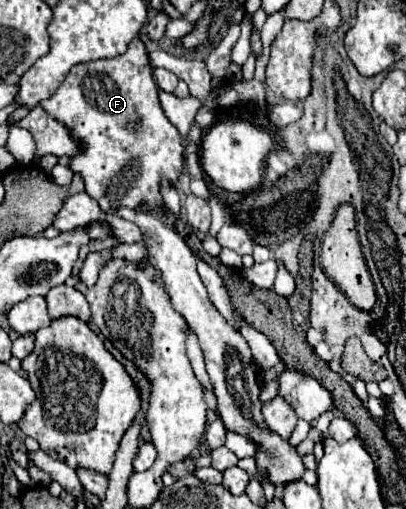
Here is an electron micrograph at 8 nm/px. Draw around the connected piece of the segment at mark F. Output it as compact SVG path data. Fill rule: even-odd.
M134 37L134 39L132 39L132 47L130 47L124 55L118 55L118 57L114 57L114 59L98 59L98 61L78 63L78 65L68 73L68 77L62 81L62 85L60 85L48 99L40 101L40 105L42 105L52 117L60 119L66 127L70 127L70 131L74 133L74 137L80 139L80 141L84 143L84 153L82 153L80 157L72 157L72 165L70 165L70 169L72 169L74 173L80 173L80 175L84 177L86 193L88 193L90 197L98 199L100 207L102 207L106 213L110 213L116 205L124 205L124 207L136 209L140 201L154 203L154 205L162 205L162 195L160 195L160 191L158 191L158 179L164 177L164 179L170 179L170 183L176 183L178 177L182 175L184 149L182 149L182 143L180 143L180 133L178 133L178 129L166 119L166 115L164 115L164 111L162 111L162 107L160 107L160 101L158 101L158 85L156 85L154 79L152 79L152 71L150 71L150 67L148 67L148 53L146 53L146 47L144 47L144 43L142 43L140 37ZM136 121L140 123L138 129L134 129Z

